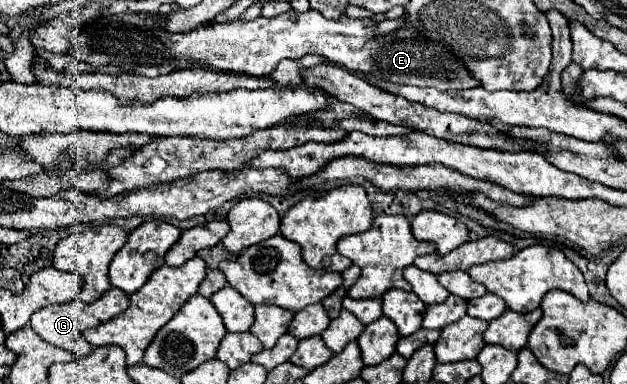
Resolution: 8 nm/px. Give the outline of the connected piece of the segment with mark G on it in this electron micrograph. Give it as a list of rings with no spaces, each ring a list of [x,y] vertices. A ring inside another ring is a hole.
[[[110,288],[108,292],[104,292],[104,296],[100,296],[96,302],[82,302],[82,300],[72,300],[68,304],[52,304],[48,308],[40,308],[32,318],[30,318],[30,328],[40,336],[44,338],[46,342],[50,342],[52,346],[58,346],[58,348],[64,348],[68,352],[72,352],[74,356],[86,356],[92,352],[90,344],[86,342],[84,338],[84,332],[88,328],[94,328],[118,314],[122,314],[126,308],[130,306],[130,298],[126,292],[122,292],[120,288]]]

